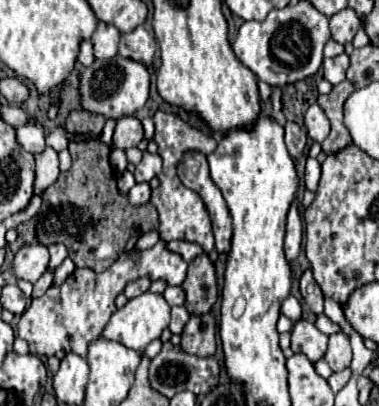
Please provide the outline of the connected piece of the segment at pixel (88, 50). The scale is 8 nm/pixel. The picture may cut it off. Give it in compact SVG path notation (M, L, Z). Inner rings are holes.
M82 39L80 51L78 51L78 61L80 61L84 67L92 65L94 55L92 55L92 41L90 41L90 39Z

